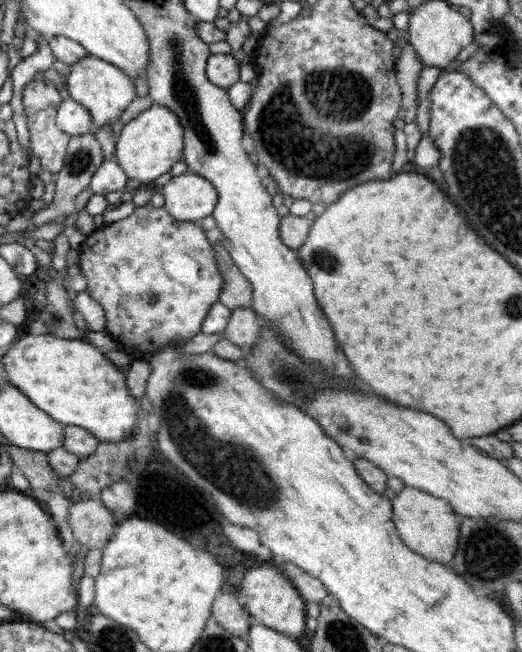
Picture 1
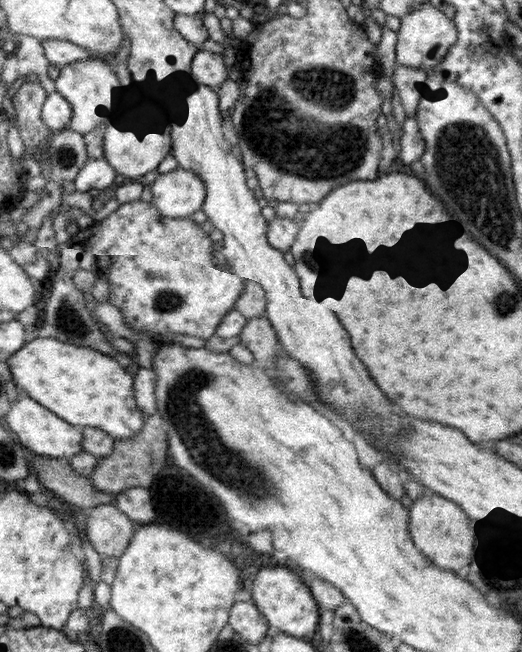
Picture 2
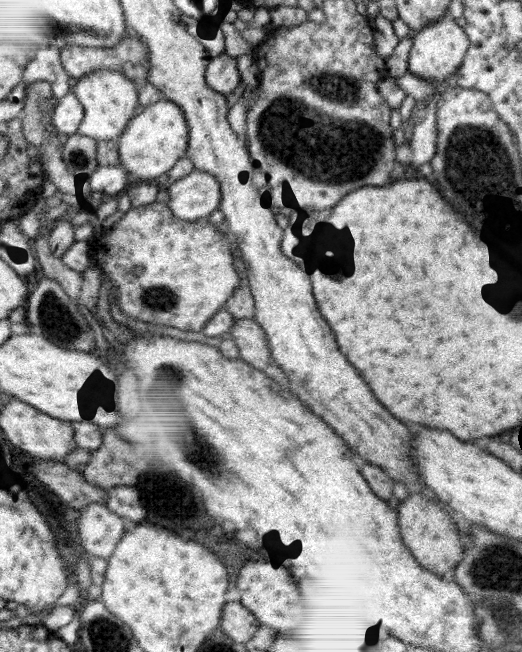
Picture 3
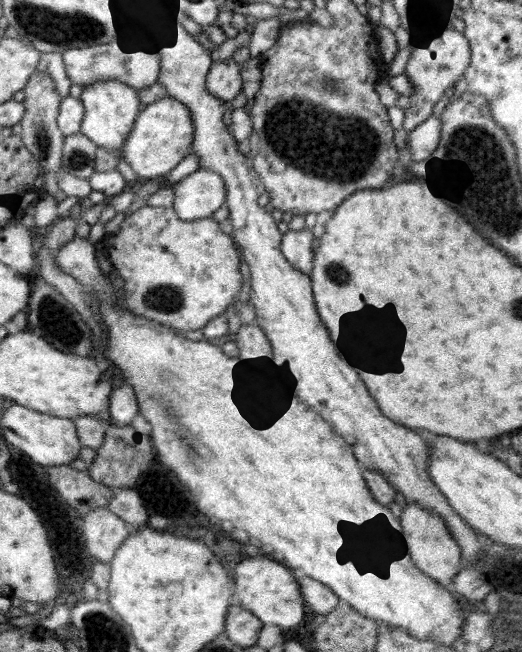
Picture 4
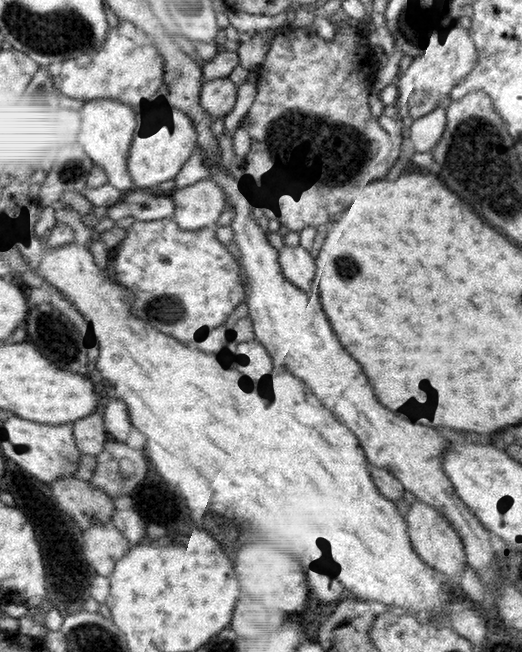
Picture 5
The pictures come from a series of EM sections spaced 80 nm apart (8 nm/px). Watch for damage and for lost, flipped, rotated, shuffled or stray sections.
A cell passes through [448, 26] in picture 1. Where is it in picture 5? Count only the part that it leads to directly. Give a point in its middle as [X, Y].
[443, 59]

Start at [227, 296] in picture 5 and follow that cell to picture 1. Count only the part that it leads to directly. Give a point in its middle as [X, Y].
[156, 277]

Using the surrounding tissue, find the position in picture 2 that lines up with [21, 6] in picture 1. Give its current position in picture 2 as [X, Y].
[8, 3]

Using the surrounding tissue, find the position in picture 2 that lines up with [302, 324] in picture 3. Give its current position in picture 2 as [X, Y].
[315, 327]

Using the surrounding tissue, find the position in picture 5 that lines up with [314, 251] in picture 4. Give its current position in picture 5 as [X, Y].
[310, 261]

